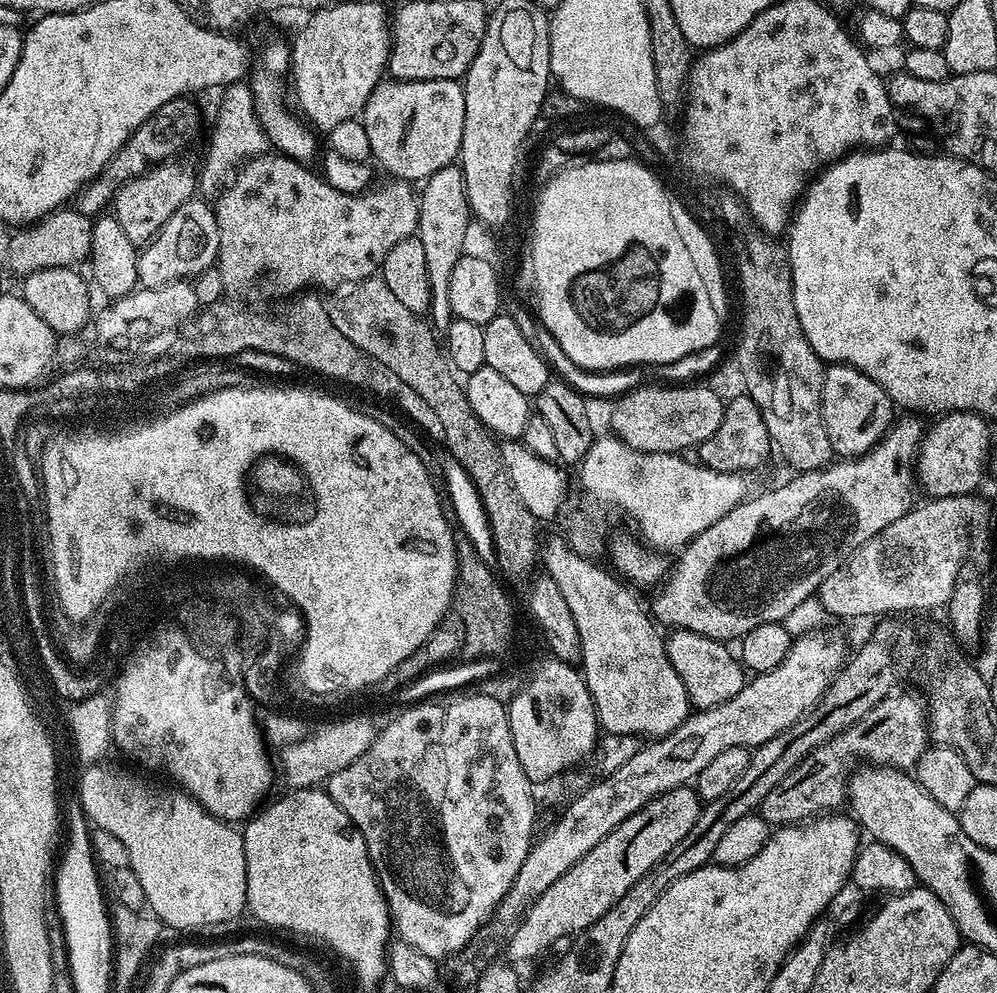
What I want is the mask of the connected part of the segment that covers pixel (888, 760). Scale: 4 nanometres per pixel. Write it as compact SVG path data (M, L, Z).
M901 691L887 696L866 718L838 734L830 742L818 746L761 802L758 812L769 826L791 826L807 822L821 814L832 814L845 807L848 800L848 777L858 762L872 766L915 769L922 754L930 747L928 709L923 695L911 696Z

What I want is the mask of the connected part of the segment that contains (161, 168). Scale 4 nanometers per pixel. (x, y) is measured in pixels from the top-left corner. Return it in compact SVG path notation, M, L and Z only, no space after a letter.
M165 162L151 167L117 190L114 215L122 230L126 230L126 238L130 238L132 244L143 246L153 240L159 234L161 226L170 218L170 214L174 214L178 206L197 195L197 173L191 172L184 164L176 163L178 162Z

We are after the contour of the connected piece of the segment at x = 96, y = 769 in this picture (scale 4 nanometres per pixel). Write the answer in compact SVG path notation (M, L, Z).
M88 766L80 776L80 796L78 803L84 808L84 814L95 827L102 830L110 830L110 834L115 834L130 854L128 867L138 874L138 882L142 882L144 899L151 915L160 921L161 925L172 928L208 928L211 924L228 924L231 920L236 920L240 915L245 915L248 903L248 891L246 890L246 854L244 853L244 838L239 831L236 832L231 823L227 820L219 820L217 816L212 816L203 808L194 797L176 786L159 788L156 784L147 784L144 780L139 780L136 776L131 776L128 772L115 772L112 768L100 768L104 766Z

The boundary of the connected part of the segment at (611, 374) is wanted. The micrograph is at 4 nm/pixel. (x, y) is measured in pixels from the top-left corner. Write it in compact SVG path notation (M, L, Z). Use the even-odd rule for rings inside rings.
M540 332L538 334L539 335L534 338L537 349L541 356L547 360L551 369L557 374L557 377L565 384L571 385L571 387L581 395L589 397L612 396L611 398L616 398L635 388L641 387L647 381L647 378L652 380L658 379L662 382L688 382L691 381L688 380L690 378L708 373L722 358L722 352L719 349L720 346L715 344L710 347L704 347L694 354L676 359L672 363L649 365L647 369L642 366L629 366L625 369L594 371L578 367L576 363L571 362L570 358L566 357L562 348L558 346L556 340L548 333ZM646 372L649 374L648 377L646 377Z

